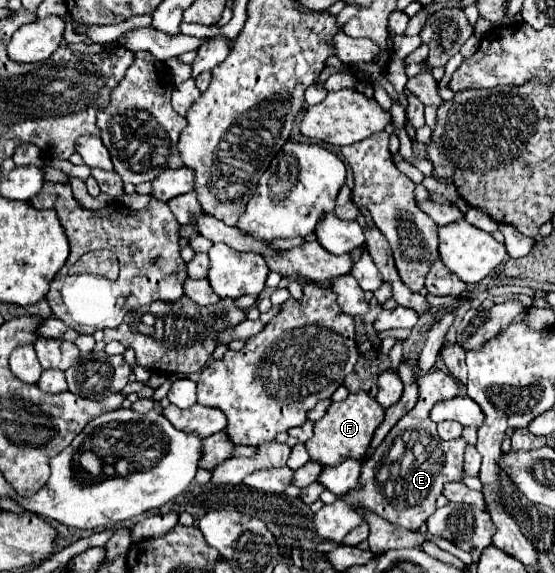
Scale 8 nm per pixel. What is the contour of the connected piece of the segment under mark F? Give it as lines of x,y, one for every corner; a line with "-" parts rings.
366,391
350,393
344,401
332,401
326,415
320,421
316,421
314,437
306,441
310,459
320,461
322,465
336,465
344,457
352,457
352,459
366,457
372,435
376,427
382,423
382,419
384,419
384,409

